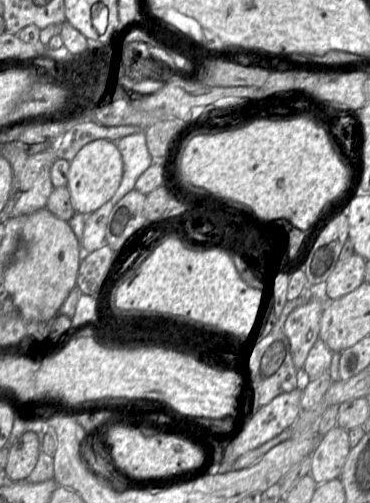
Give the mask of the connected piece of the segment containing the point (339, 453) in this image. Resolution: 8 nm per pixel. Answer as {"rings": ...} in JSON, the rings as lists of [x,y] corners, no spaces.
{"rings":[[[338,425],[319,438],[310,471],[318,485],[339,478],[350,450],[348,430]]]}

